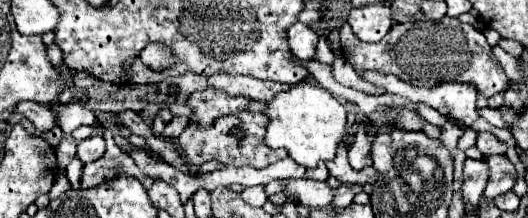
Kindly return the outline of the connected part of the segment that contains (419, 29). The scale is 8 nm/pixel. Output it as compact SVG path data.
M444 16L442 20L416 20L406 24L394 24L392 30L376 44L358 40L352 34L350 24L340 28L340 44L344 58L356 72L376 70L382 74L394 74L402 82L412 86L438 86L440 82L464 82L474 84L478 94L492 98L512 88L500 62L494 58L486 36L470 24L462 24L458 18Z

